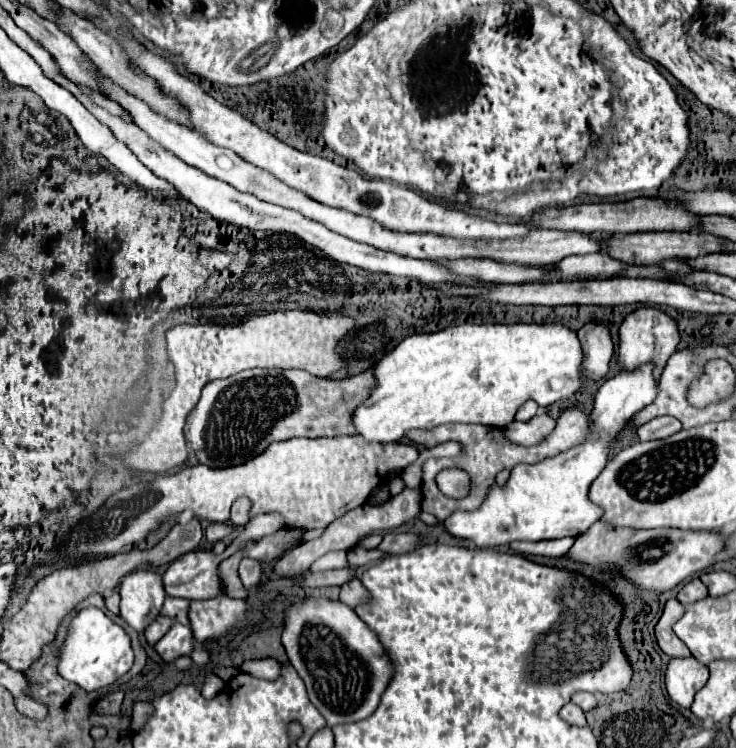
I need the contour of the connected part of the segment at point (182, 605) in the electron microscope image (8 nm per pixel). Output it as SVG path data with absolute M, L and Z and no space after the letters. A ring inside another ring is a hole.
M167 597L165 603L163 603L163 607L161 607L161 615L171 617L173 621L179 621L183 625L189 625L187 611L189 611L189 601L177 599L177 597Z

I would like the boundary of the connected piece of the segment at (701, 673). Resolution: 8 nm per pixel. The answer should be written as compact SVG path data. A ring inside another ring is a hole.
M671 659L665 673L665 685L669 691L669 697L679 703L681 707L691 707L695 693L707 683L709 669L703 663L697 663L697 659Z

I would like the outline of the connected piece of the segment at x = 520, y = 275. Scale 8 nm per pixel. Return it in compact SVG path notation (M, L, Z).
M457 259L457 261L439 261L439 263L453 269L455 273L471 275L491 283L525 283L525 281L545 279L545 271L539 267L507 265L507 263L489 261L489 259Z

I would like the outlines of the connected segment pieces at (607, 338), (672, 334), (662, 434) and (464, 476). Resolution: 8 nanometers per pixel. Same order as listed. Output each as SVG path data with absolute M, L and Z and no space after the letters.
M585 323L579 329L579 339L585 355L585 375L587 379L603 381L609 371L609 361L613 355L613 341L609 329L601 323Z
M639 307L633 313L629 313L619 329L619 365L625 371L631 371L633 367L639 367L647 361L653 361L657 365L657 379L661 377L661 371L667 363L667 359L675 353L679 343L679 331L673 317L669 317L665 311L655 307Z
M655 417L647 425L639 427L639 441L651 441L651 439L665 439L673 433L681 431L681 423L673 417Z
M443 469L435 483L439 491L451 499L461 499L469 493L469 473L463 469Z

